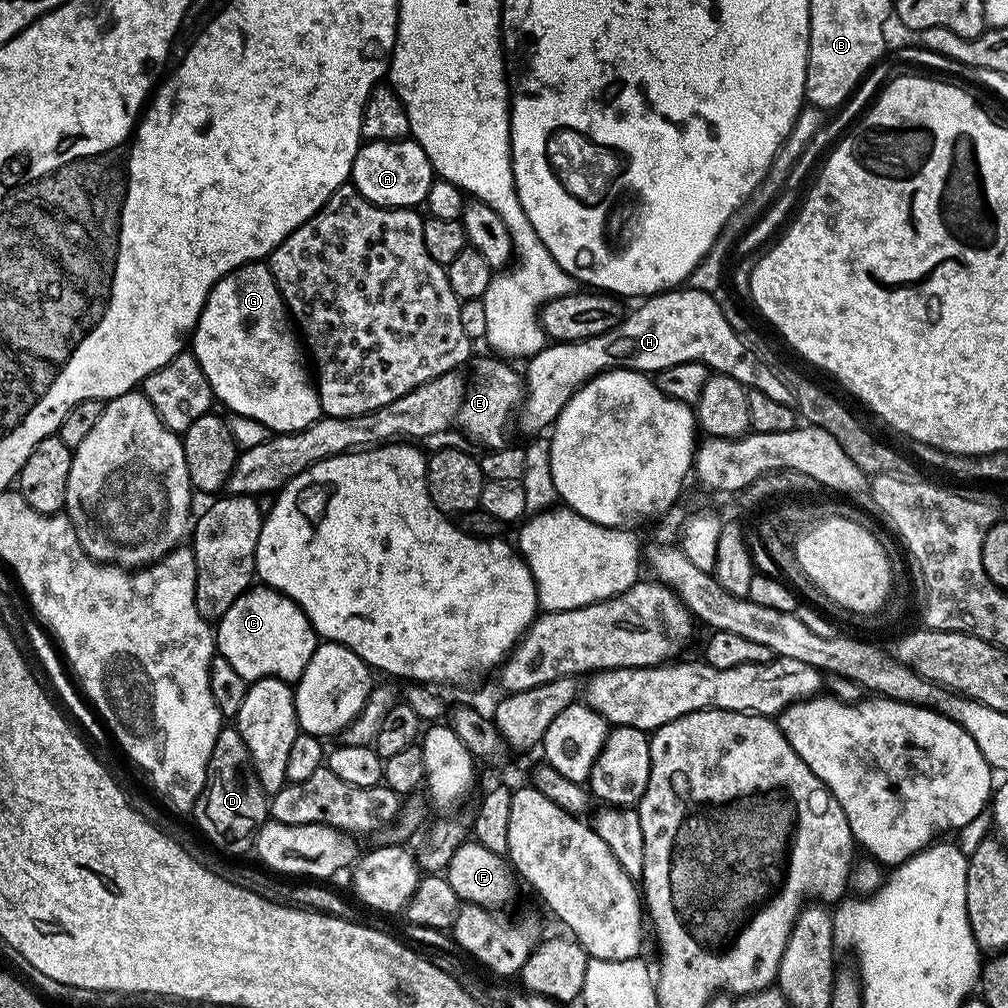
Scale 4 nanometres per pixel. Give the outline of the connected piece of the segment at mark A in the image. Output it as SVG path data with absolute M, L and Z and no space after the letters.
M411 138L402 140L369 140L361 143L358 154L354 158L352 167L351 183L356 183L355 191L369 200L371 204L377 204L383 208L416 208L423 205L428 198L428 191L432 185L434 173L432 163L422 150L422 146Z

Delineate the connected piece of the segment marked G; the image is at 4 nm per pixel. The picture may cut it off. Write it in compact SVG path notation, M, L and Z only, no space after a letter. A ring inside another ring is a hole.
M253 262L251 264L243 264L241 268L235 268L233 272L223 276L223 278L212 287L210 294L206 298L206 302L202 306L202 314L198 318L196 329L192 331L190 351L193 356L198 358L198 366L202 366L202 374L206 374L206 382L210 382L213 397L215 397L219 403L221 400L221 402L229 408L227 411L231 413L231 415L254 418L254 422L262 422L262 426L266 426L269 433L272 434L277 432L297 432L306 426L310 426L315 420L320 419L322 415L320 411L320 394L313 377L310 375L309 365L308 368L304 365L304 360L306 361L305 349L302 347L301 341L298 339L297 333L290 323L290 313L284 306L284 299L278 290L278 286L274 282L272 271L269 270L267 263Z

